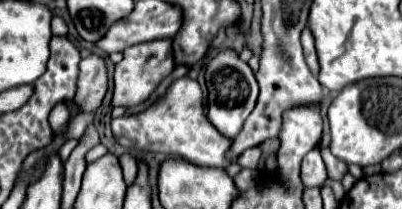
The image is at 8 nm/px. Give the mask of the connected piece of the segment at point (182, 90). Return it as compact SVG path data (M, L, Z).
M189 76L173 80L173 84L159 96L147 110L137 114L127 114L111 120L111 130L117 130L117 142L125 148L163 152L167 156L181 156L193 160L193 164L219 166L227 168L225 152L229 150L231 140L221 136L203 114L203 94L197 80Z

